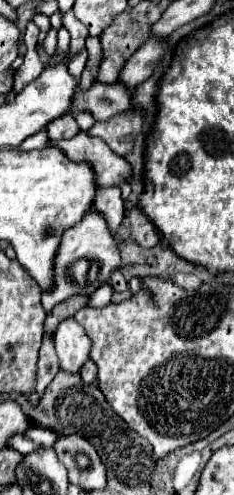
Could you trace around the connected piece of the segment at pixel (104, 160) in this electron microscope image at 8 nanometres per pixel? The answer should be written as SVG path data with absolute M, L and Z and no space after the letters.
M79 131L75 137L59 141L59 143L51 141L49 145L59 147L73 161L91 163L95 169L97 183L101 187L121 187L123 183L129 183L133 179L131 165L123 157L115 155L107 147L107 143L87 135L87 131Z

